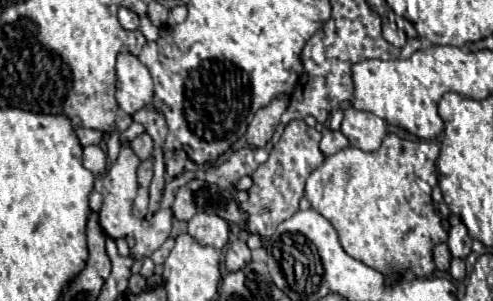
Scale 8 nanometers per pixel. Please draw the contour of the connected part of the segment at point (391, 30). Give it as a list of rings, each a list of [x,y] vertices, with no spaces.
[[[383,19],[383,37],[385,41],[389,41],[395,47],[403,47],[405,45],[405,31],[401,31],[397,27],[397,23],[391,23],[389,19]]]

